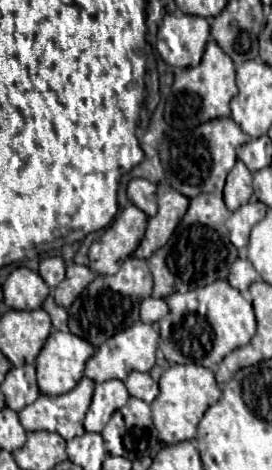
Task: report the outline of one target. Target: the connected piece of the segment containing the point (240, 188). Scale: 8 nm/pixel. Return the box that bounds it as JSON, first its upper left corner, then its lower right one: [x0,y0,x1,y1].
[223,161,253,211]

